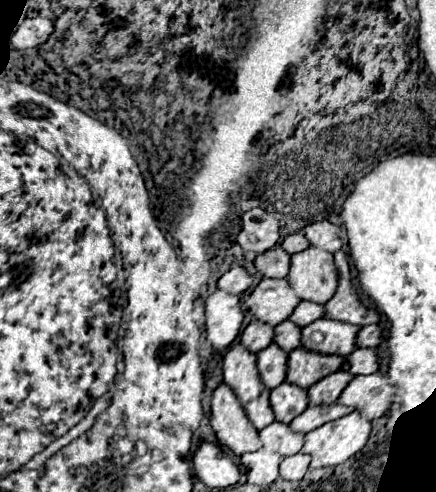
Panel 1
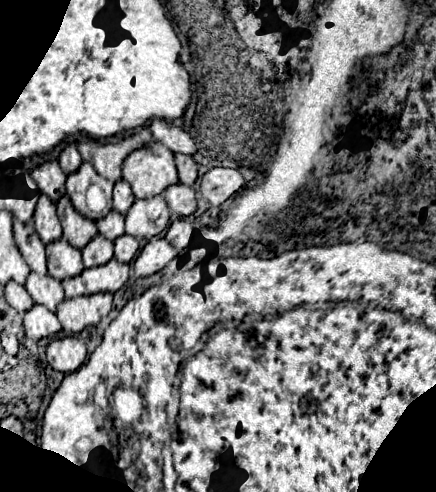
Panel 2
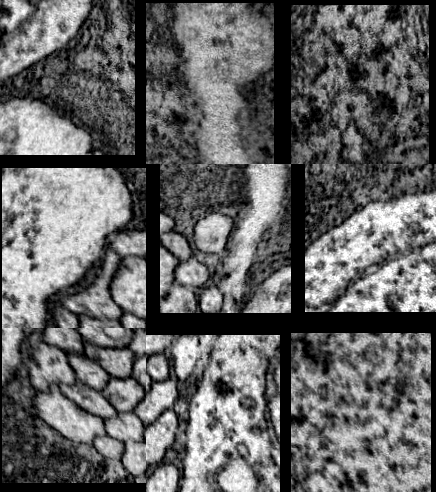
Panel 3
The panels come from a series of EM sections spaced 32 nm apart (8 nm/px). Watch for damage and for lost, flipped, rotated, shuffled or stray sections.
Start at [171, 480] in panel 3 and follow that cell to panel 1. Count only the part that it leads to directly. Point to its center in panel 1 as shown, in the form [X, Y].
[213, 468]

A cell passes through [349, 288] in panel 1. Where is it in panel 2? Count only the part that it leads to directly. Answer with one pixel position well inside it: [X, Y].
[107, 160]

